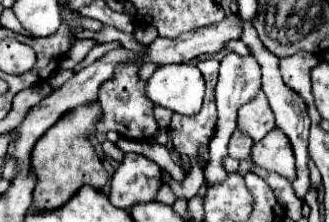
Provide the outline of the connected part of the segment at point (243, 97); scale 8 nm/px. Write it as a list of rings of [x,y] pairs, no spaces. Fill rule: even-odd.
[[[235,52],[227,54],[221,60],[219,68],[219,80],[215,86],[215,98],[217,98],[217,130],[213,136],[213,142],[209,144],[209,162],[205,168],[205,182],[207,184],[219,184],[229,178],[229,172],[225,170],[223,162],[227,158],[227,144],[231,134],[237,126],[237,110],[247,104],[257,92],[261,90],[261,68],[257,66],[257,60],[253,56],[239,56]]]

